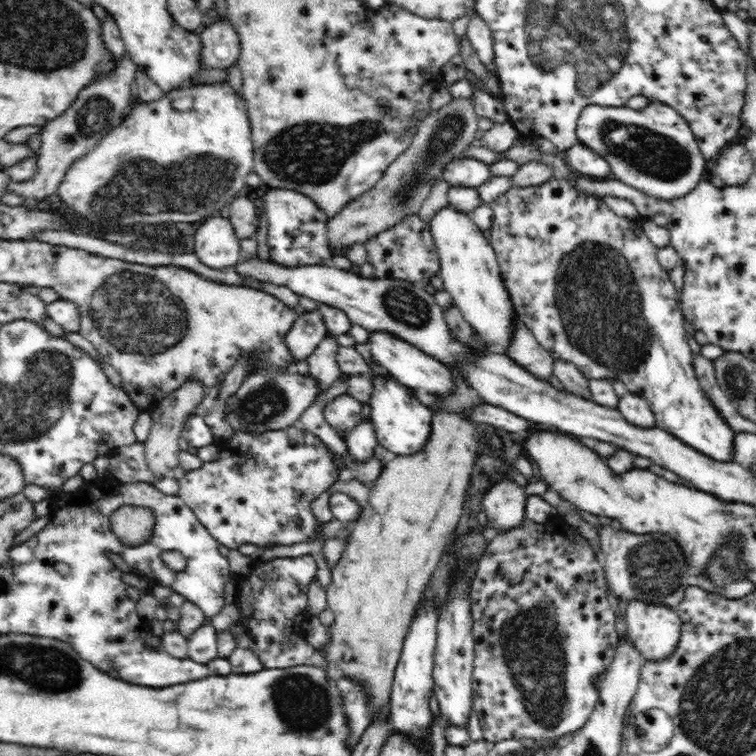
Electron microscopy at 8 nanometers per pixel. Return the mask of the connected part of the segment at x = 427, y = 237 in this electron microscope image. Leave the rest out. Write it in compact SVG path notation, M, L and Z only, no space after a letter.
M418 215L404 218L396 226L384 230L365 242L366 262L372 264L374 276L418 283L430 282L430 277L439 273L439 261L429 223Z

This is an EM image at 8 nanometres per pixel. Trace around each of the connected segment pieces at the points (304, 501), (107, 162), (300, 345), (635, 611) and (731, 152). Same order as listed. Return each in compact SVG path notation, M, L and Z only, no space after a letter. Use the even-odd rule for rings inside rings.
M295 424L264 433L236 432L228 439L228 446L220 448L224 450L219 451L216 459L185 472L179 480L177 494L219 544L237 549L241 544L252 543L264 549L306 542L317 536L321 523L316 520L311 502L340 478L333 461L334 453L322 441Z
M228 81L219 83L202 83L169 90L161 100L155 102L142 102L132 108L130 114L125 117L122 124L115 126L88 154L78 158L68 172L64 180L59 184L56 194L62 202L72 208L72 214L76 218L82 218L86 224L94 228L118 228L118 226L134 226L134 224L156 224L156 222L198 222L206 217L218 214L221 208L227 206L237 196L237 192L246 186L246 176L253 171L254 147L252 147L250 119L248 107L243 96L236 94Z
M316 308L312 312L302 312L296 317L296 322L284 336L283 342L288 347L290 357L298 362L307 360L328 335L329 331L322 315Z
M634 599L628 602L624 617L627 626L626 638L640 651L644 662L659 661L674 652L680 640L683 623L676 609L662 603L646 603L642 599Z
M733 141L718 154L715 172L724 184L728 186L742 186L752 174L755 158L742 141Z

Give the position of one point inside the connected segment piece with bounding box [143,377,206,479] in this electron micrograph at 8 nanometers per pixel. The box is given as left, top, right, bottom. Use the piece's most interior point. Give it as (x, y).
(169, 416)

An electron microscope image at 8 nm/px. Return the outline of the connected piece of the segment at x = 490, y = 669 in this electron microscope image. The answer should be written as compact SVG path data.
M525 518L517 527L500 531L488 541L488 545L478 560L475 574L476 577L472 580L469 594L470 601L472 601L470 613L474 619L472 630L475 642L471 682L473 683L473 710L476 711L479 719L483 738L494 744L504 739L528 737L534 741L540 741L540 748L542 748L544 745L553 745L561 736L580 730L598 704L600 680L613 661L619 641L616 617L606 597L605 574L588 540L575 528L564 526L560 520L545 524Z

